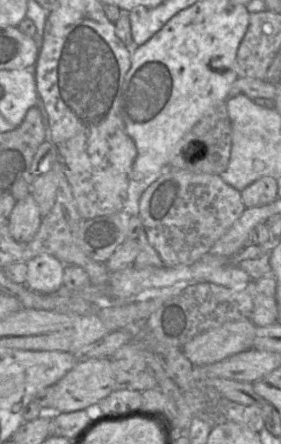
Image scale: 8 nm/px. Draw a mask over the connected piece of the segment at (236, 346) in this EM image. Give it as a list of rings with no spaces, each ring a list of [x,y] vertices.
[[[250,319],[229,321],[195,336],[182,351],[195,366],[216,363],[251,349],[256,329]]]

